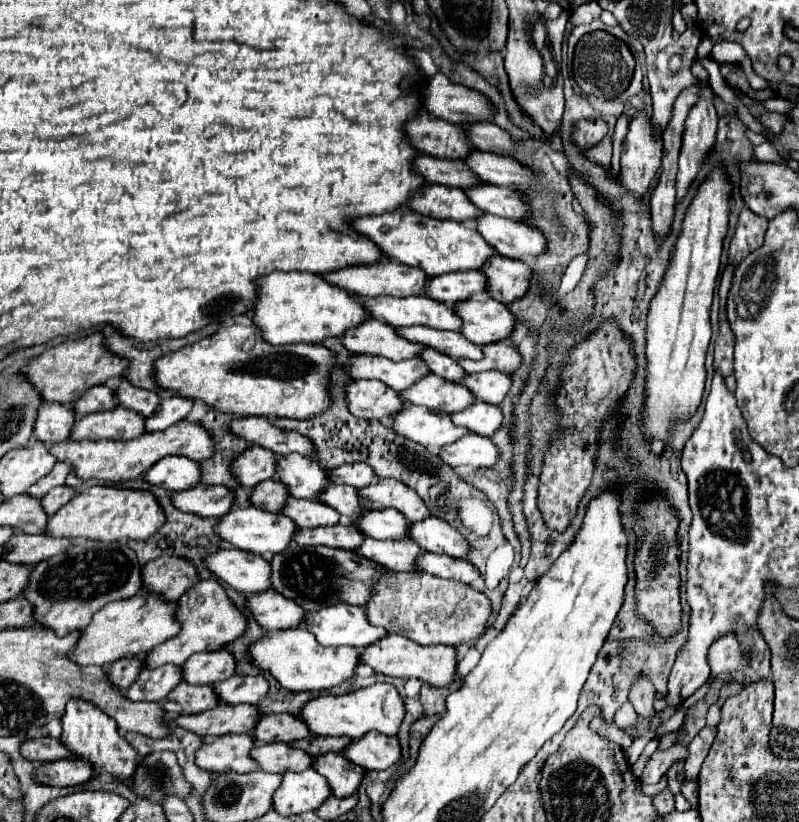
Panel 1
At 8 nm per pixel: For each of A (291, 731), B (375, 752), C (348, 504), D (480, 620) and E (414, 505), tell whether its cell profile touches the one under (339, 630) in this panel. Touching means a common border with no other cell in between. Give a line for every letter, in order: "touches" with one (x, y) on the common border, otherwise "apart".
A: apart
B: apart
C: apart
D: touches (371, 623)
E: apart

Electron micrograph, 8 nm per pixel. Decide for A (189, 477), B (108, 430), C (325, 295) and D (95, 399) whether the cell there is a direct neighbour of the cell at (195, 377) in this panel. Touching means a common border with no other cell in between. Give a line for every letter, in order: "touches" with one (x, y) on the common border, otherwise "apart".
A: apart
B: apart
C: touches (284, 344)
D: apart

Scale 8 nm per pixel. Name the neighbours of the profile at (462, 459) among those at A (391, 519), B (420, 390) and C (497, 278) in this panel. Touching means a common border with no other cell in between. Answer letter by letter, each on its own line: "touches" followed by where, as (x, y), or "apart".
A: apart
B: apart
C: apart

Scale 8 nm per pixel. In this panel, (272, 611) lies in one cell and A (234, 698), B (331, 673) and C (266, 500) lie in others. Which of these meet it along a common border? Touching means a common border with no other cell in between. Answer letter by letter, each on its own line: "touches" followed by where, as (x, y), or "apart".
A: apart
B: touches (283, 629)
C: apart

